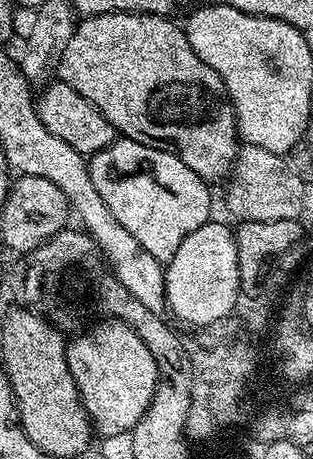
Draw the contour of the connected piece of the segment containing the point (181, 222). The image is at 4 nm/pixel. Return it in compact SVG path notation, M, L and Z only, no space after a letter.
M117 139L106 149L92 154L88 163L91 183L95 183L95 191L99 191L103 203L111 207L111 215L115 215L115 219L119 219L119 223L123 223L123 227L127 227L127 231L131 231L131 235L135 235L135 239L139 239L139 243L147 247L159 262L168 263L175 251L179 251L179 243L183 243L191 231L199 231L199 227L211 220L212 213L209 212L213 209L213 197L209 194L210 186L195 175L187 163L167 151L138 141Z

